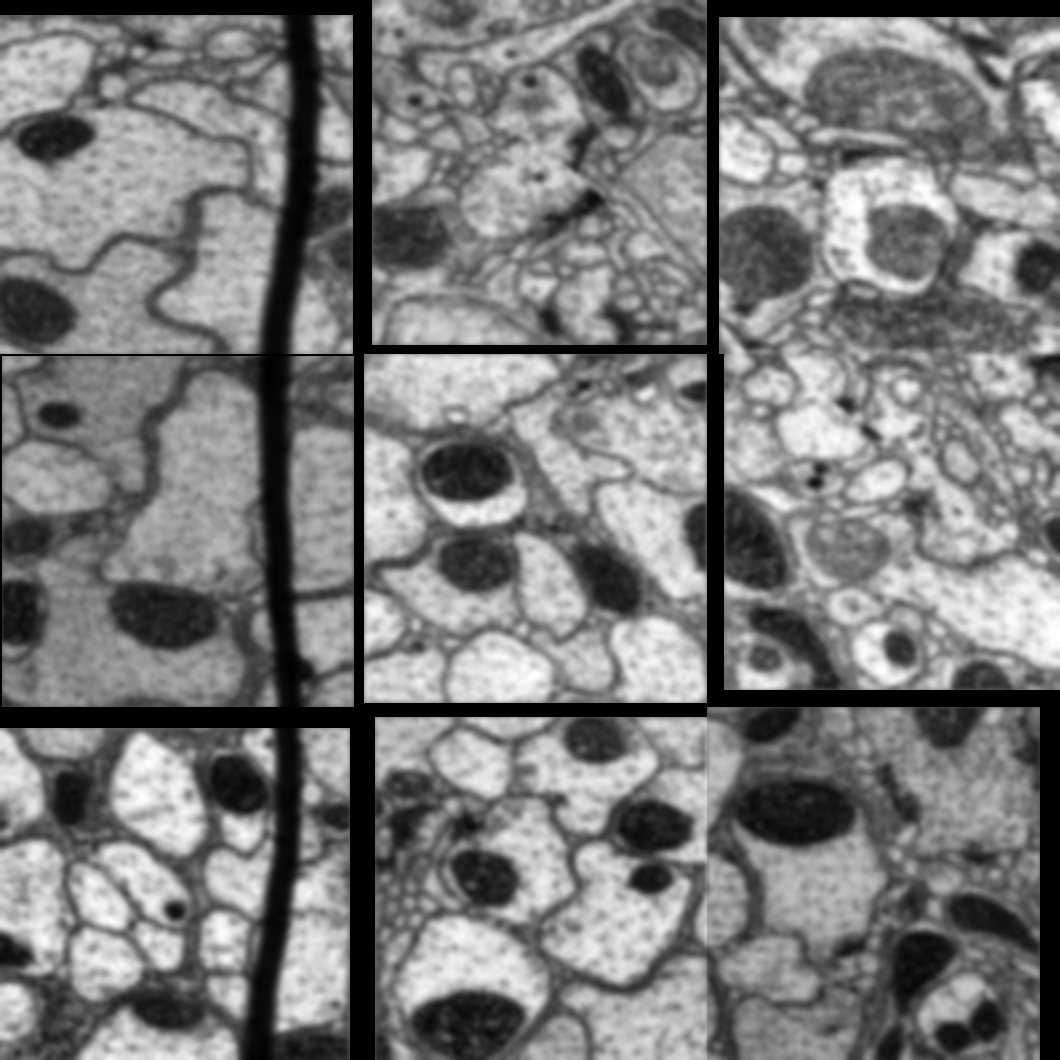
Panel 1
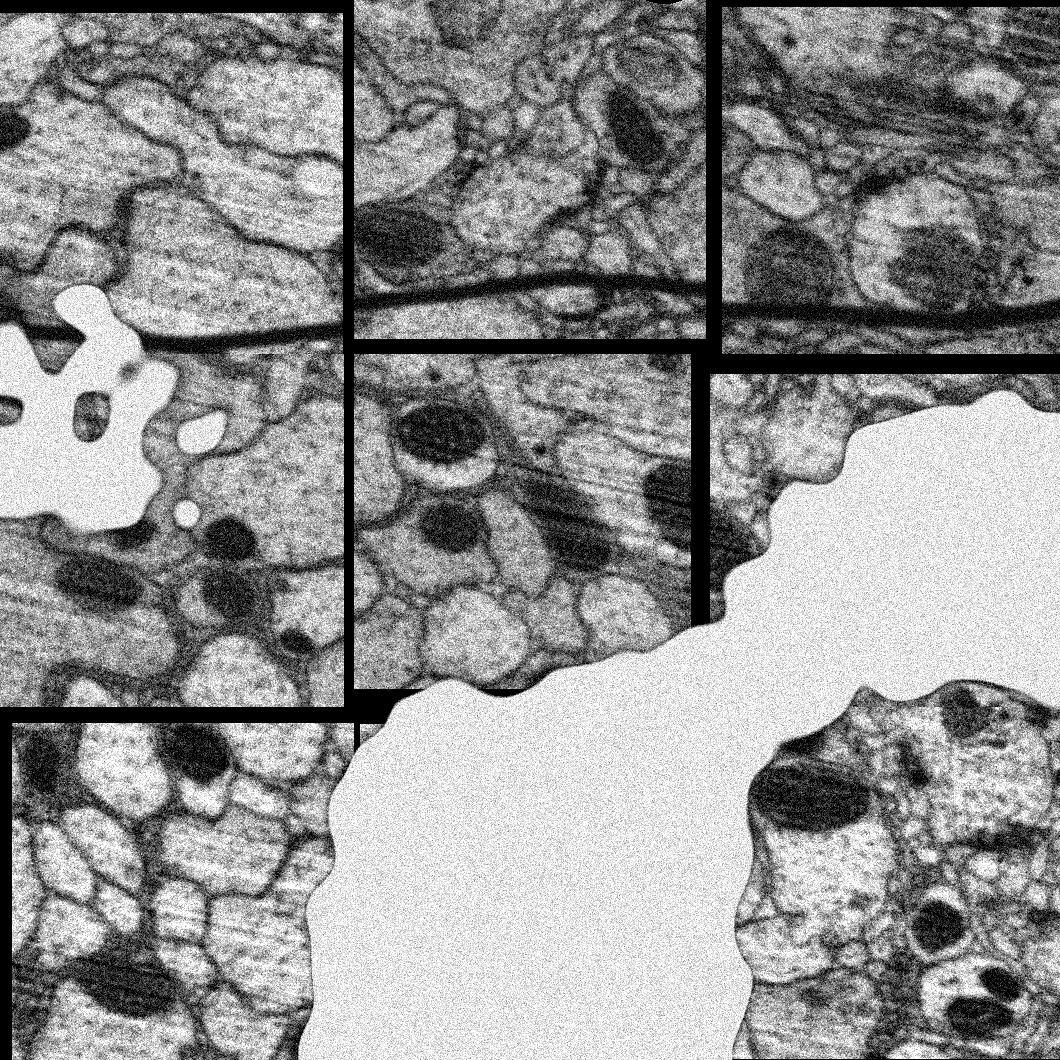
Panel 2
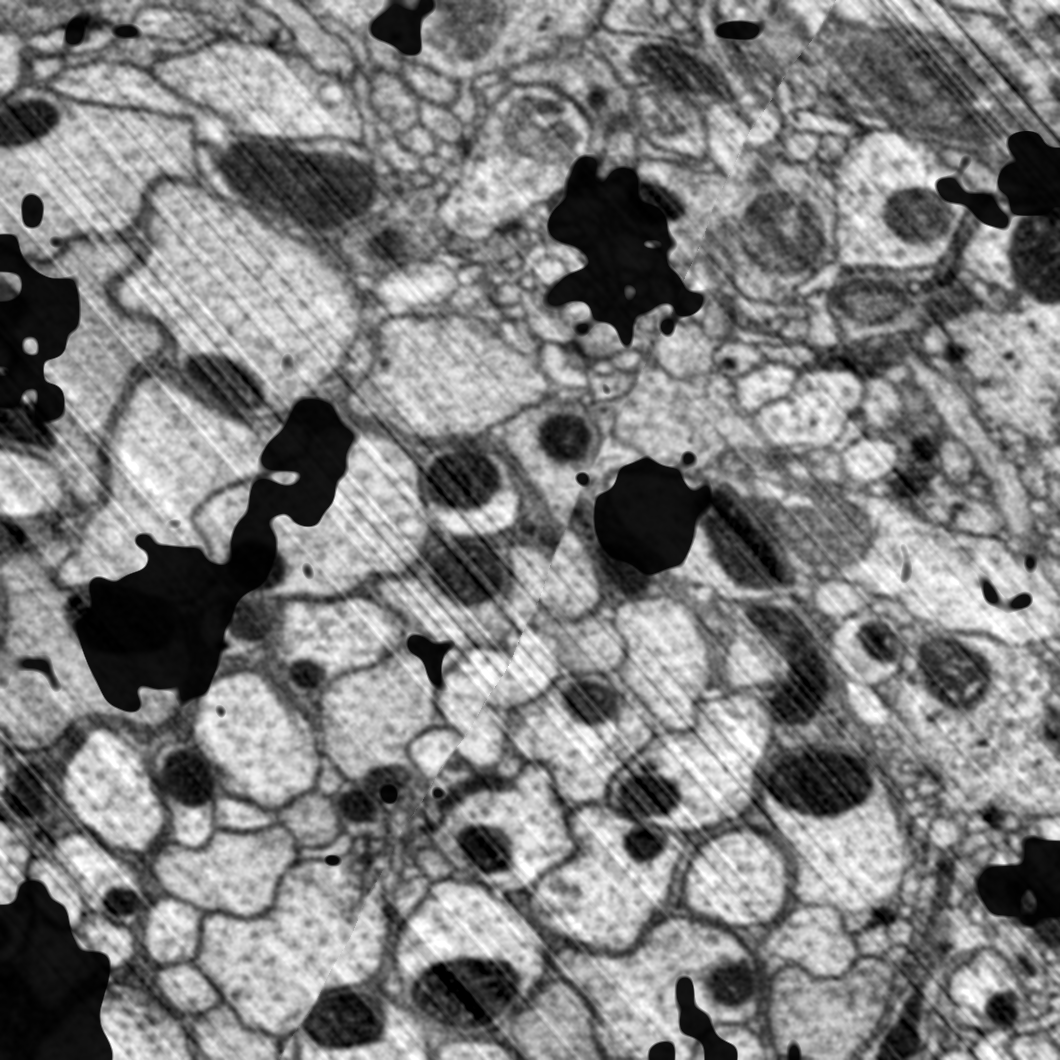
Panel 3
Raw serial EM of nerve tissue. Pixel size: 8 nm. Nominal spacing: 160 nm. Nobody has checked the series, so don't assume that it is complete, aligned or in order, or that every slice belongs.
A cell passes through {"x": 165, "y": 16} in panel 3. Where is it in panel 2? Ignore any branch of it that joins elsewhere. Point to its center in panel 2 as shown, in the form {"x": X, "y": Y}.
{"x": 176, "y": 46}

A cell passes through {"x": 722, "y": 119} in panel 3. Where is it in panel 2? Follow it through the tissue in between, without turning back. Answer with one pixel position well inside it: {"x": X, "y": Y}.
{"x": 783, "y": 182}

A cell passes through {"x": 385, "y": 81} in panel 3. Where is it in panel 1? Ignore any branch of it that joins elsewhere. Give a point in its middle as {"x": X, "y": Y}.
{"x": 409, "y": 99}

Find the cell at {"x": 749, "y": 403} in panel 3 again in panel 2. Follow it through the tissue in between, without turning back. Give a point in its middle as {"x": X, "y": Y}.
{"x": 728, "y": 386}

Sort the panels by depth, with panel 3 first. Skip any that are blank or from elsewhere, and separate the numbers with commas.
3, 1, 2

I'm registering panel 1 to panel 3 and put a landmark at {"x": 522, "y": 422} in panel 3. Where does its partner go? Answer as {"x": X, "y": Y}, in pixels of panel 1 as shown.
{"x": 538, "y": 413}

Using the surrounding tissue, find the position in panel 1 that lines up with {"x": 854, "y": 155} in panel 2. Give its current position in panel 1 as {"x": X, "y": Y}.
{"x": 828, "y": 138}

